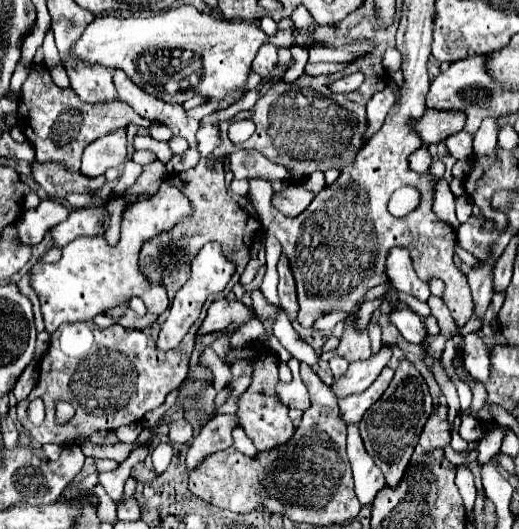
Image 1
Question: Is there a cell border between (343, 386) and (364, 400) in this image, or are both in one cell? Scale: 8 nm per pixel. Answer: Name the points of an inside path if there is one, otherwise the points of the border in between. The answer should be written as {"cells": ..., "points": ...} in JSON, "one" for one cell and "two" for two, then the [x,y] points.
{"cells":"two","points":[[339,399],[366,390],[366,388],[368,388],[368,386],[370,386],[372,382],[376,381],[376,378],[380,375],[380,372],[387,366]]}

